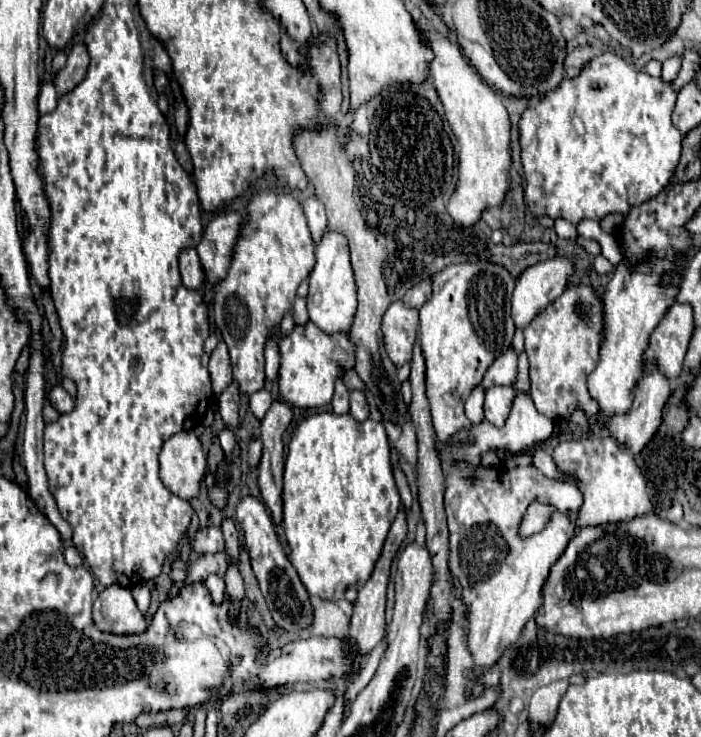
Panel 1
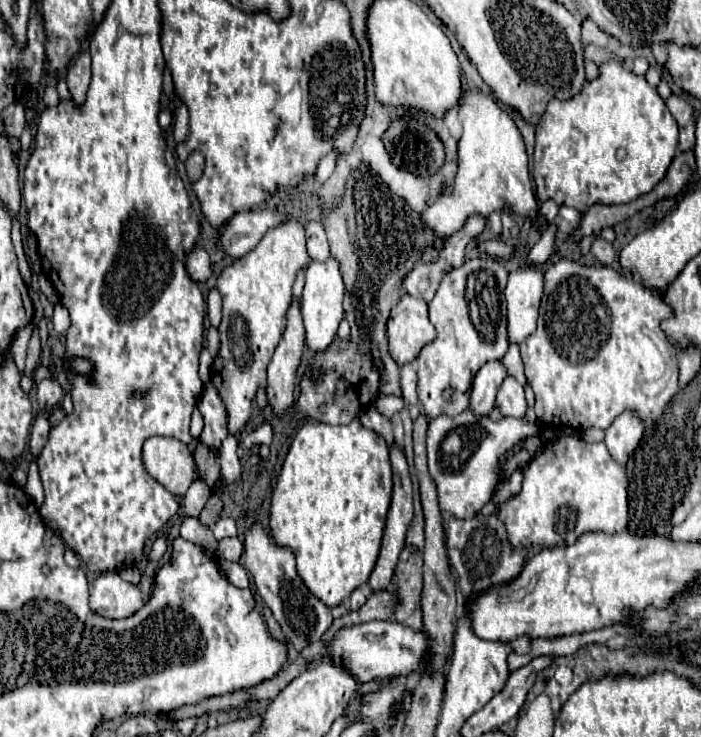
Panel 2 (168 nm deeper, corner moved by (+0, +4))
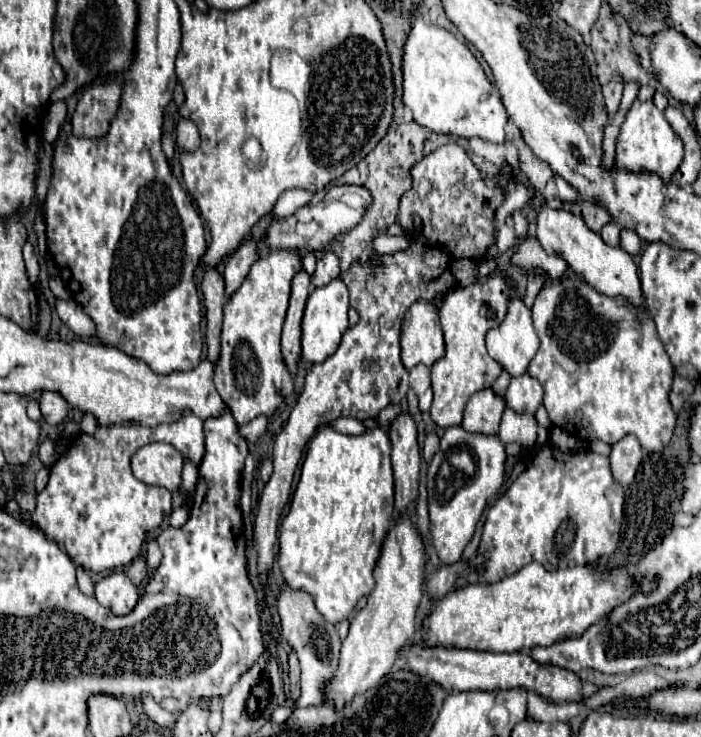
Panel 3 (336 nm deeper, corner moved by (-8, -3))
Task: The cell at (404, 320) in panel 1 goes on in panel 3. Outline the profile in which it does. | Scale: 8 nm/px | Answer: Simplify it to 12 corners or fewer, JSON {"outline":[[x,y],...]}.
{"outline":[[434,302],[402,320],[402,362],[432,366],[444,354]]}

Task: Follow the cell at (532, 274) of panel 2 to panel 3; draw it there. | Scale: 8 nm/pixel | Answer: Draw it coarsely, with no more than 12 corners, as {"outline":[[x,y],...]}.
{"outline":[[512,298],[488,354],[512,378],[540,346],[530,314]]}

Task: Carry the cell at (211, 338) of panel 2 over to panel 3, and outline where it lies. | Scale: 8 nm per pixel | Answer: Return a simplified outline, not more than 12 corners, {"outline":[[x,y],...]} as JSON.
{"outline":[[206,270],[200,288],[206,306],[208,360],[220,352],[224,278]]}

